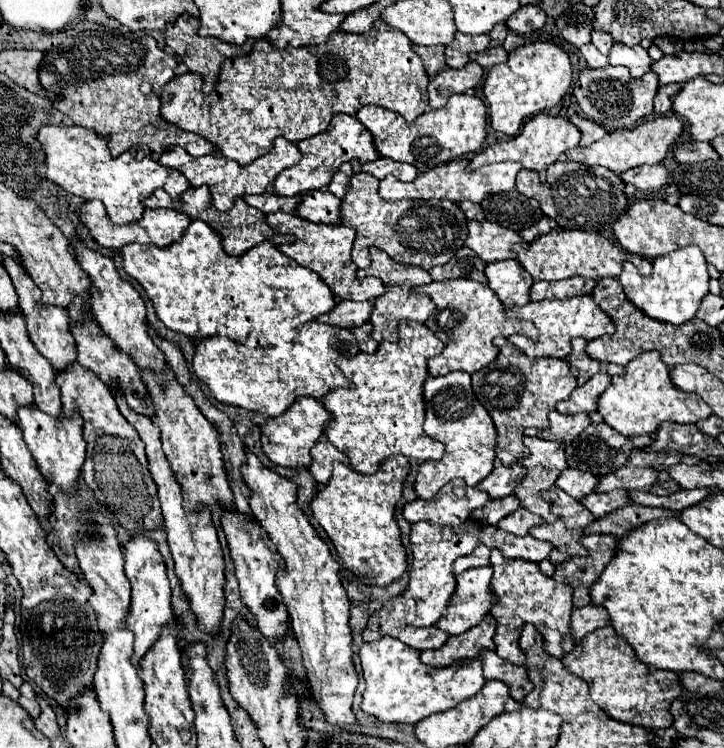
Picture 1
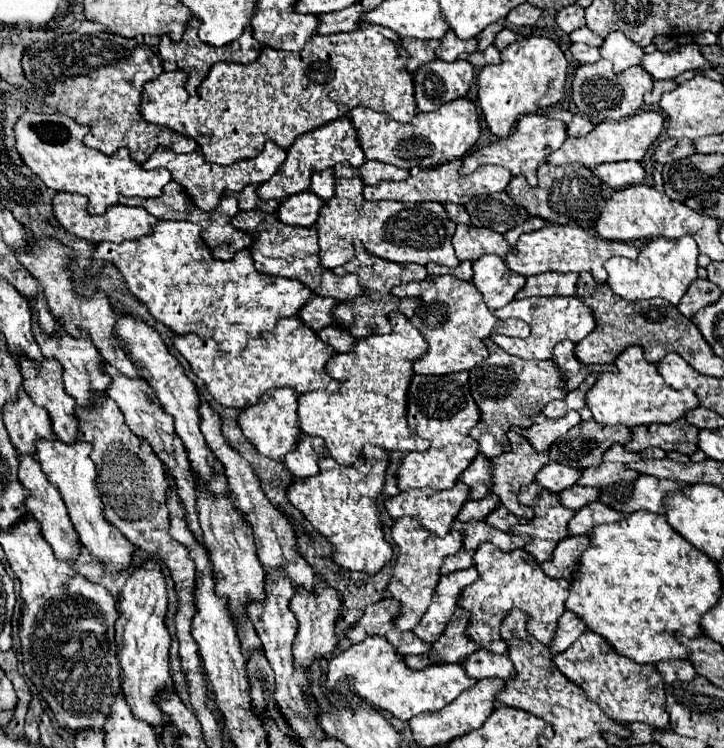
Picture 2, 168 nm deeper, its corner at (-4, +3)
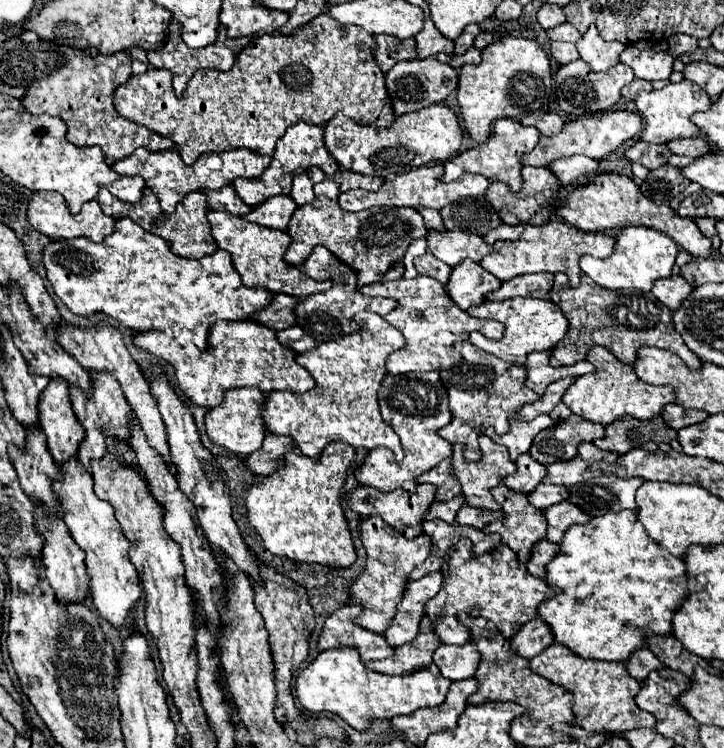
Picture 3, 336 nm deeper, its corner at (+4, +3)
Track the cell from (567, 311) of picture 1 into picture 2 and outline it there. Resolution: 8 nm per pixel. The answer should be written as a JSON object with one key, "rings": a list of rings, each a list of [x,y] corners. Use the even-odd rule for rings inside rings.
{"rings":[[[528,297],[528,299],[516,299],[508,303],[502,309],[494,311],[496,317],[518,317],[526,321],[532,327],[532,335],[528,339],[516,339],[516,337],[506,337],[506,335],[492,335],[494,343],[502,347],[506,353],[516,355],[520,359],[552,359],[552,351],[556,343],[562,343],[564,339],[570,339],[574,343],[582,341],[588,333],[596,329],[596,315],[592,315],[592,309],[574,297]]]}

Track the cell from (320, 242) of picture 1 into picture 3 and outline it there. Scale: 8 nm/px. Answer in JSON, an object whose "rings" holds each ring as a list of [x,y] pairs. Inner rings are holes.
{"rings":[[[208,211],[208,223],[212,227],[212,237],[218,249],[224,249],[232,257],[234,269],[240,273],[240,279],[246,287],[262,287],[270,293],[286,293],[292,297],[306,297],[312,293],[322,293],[332,287],[330,281],[314,281],[308,275],[300,273],[296,267],[284,263],[282,255],[292,241],[288,233],[260,227],[242,217],[236,217],[228,211]]]}

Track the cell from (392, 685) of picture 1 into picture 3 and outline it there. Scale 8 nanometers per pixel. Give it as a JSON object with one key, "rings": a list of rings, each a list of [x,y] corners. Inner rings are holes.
{"rings":[[[352,647],[320,651],[318,657],[296,677],[296,697],[310,713],[334,713],[356,731],[366,731],[376,719],[410,715],[422,707],[436,707],[446,699],[450,679],[444,679],[432,663],[408,675],[382,675],[370,671]]]}

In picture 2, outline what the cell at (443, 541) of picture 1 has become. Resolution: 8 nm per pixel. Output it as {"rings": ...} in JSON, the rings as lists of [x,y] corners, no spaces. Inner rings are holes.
{"rings":[[[400,517],[396,519],[392,527],[392,541],[396,545],[398,557],[394,565],[394,577],[388,585],[388,591],[394,599],[402,603],[402,615],[396,619],[396,627],[402,631],[408,631],[420,623],[424,617],[424,611],[428,609],[428,603],[432,599],[432,591],[436,591],[436,583],[440,583],[440,567],[446,557],[454,555],[462,547],[462,535],[460,531],[450,531],[446,537],[432,535],[432,531],[424,531],[416,519]]]}

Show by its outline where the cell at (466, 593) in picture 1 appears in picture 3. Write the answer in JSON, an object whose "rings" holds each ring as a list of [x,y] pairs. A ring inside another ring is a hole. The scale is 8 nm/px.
{"rings":[[[430,573],[408,583],[404,589],[404,599],[400,599],[400,607],[396,607],[396,615],[388,631],[382,633],[390,647],[404,645],[416,635],[420,619],[424,617],[424,605],[440,591],[440,585],[442,573]]]}

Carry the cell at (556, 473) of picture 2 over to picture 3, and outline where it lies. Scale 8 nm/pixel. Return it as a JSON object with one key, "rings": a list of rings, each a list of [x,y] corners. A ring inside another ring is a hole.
{"rings":[[[528,453],[520,455],[516,459],[516,473],[512,475],[506,475],[502,479],[502,483],[508,487],[508,489],[514,489],[518,493],[528,493],[532,491],[538,483],[542,483],[546,475],[546,467],[540,465],[538,461],[532,461]]]}

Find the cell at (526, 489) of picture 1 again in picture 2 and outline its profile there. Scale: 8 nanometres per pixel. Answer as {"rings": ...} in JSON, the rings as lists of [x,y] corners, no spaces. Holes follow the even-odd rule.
{"rings":[[[508,431],[508,439],[510,439],[510,449],[506,453],[502,453],[500,457],[492,459],[492,463],[494,463],[494,473],[492,473],[494,487],[492,487],[492,493],[496,493],[500,497],[502,505],[510,513],[514,513],[514,515],[518,515],[522,519],[532,519],[532,515],[534,515],[532,507],[520,503],[518,501],[518,493],[520,493],[522,487],[530,485],[536,479],[536,473],[542,471],[544,465],[548,465],[548,461],[550,461],[548,459],[548,451],[546,453],[538,453],[520,433],[514,433],[514,431]]]}

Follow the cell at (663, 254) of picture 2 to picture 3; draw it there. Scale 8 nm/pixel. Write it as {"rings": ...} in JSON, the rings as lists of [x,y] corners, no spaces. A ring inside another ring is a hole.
{"rings":[[[624,227],[616,235],[616,251],[606,259],[590,255],[580,257],[580,269],[606,289],[640,289],[650,291],[656,279],[670,277],[670,269],[676,261],[678,245],[664,233],[648,227]]]}

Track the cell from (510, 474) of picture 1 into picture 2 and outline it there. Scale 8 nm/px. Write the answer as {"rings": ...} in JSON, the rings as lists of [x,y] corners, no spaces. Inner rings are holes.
{"rings":[[[476,455],[474,463],[460,477],[460,481],[470,485],[472,499],[482,499],[492,493],[492,487],[488,487],[488,479],[492,479],[492,461],[486,455]]]}

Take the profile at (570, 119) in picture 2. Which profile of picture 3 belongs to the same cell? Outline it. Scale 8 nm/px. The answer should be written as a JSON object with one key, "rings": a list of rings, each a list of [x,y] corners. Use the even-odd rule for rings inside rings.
{"rings":[[[534,113],[522,119],[522,125],[534,125],[540,131],[540,135],[556,135],[564,127],[564,117],[556,113]]]}

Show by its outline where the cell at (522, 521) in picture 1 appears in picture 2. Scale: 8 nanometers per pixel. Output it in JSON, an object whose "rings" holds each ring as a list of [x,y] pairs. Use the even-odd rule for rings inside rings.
{"rings":[[[498,507],[492,515],[486,517],[486,521],[500,531],[510,531],[514,525],[518,525],[522,519],[516,519],[516,515],[512,515],[506,507]]]}

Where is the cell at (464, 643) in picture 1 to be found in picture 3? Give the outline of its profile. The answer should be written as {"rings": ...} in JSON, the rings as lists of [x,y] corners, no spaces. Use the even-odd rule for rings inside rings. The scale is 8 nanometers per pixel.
{"rings":[[[424,617],[420,621],[420,631],[418,635],[396,647],[394,655],[382,661],[368,661],[366,667],[372,671],[380,671],[384,675],[406,675],[412,673],[420,667],[426,667],[432,663],[432,653],[436,651],[436,647],[440,645],[440,641],[436,641],[436,633],[432,631],[432,621],[428,617]]]}

